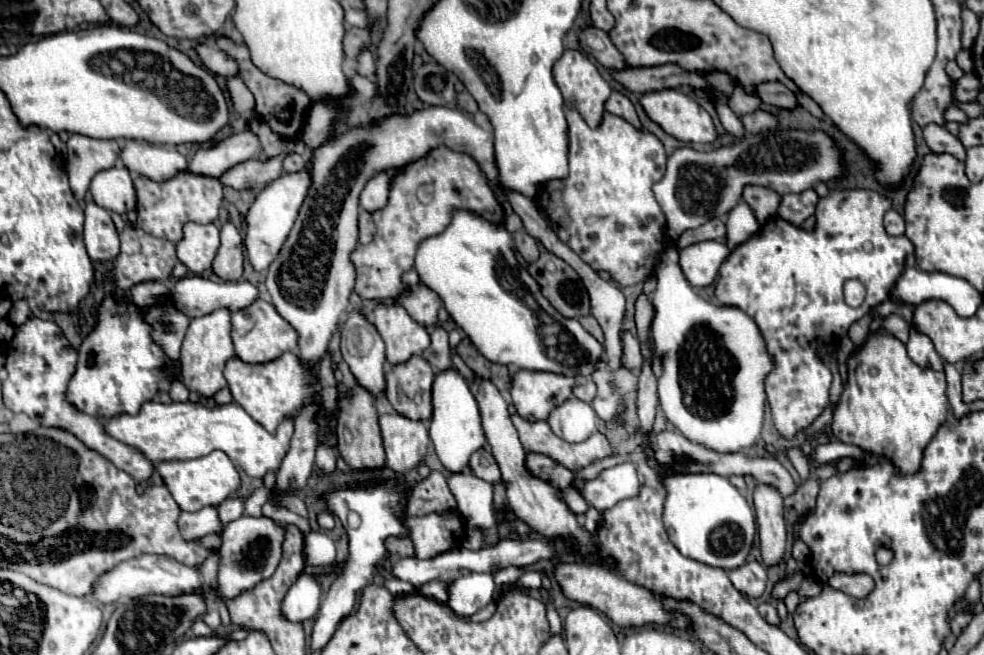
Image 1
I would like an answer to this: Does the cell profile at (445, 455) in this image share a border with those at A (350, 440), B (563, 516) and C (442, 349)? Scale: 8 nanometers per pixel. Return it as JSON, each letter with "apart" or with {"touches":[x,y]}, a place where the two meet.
{"A":"apart","B":{"touches":[479,413]},"C":{"touches":[444,370]}}

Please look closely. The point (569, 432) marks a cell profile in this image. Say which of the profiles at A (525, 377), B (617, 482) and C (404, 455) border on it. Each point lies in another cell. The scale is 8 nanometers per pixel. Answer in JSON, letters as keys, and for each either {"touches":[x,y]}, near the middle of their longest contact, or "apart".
{"A":{"touches":[558,405]},"B":"apart","C":"apart"}

